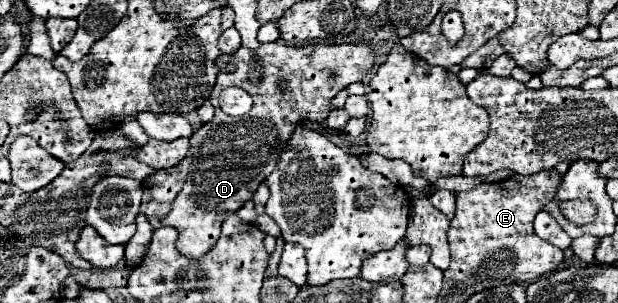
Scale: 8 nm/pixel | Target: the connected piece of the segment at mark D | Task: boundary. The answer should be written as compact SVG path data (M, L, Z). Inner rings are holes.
M265 43L262 44L257 53L241 47L239 51L235 51L233 55L219 55L217 57L217 67L221 69L217 75L217 83L211 91L211 105L215 107L215 117L205 123L201 129L197 129L191 137L191 147L187 157L181 161L181 165L167 169L165 175L157 175L157 171L153 175L149 175L143 181L143 203L141 203L141 213L147 217L147 221L151 223L153 229L159 227L175 227L179 231L179 239L175 243L177 251L189 259L199 259L201 255L205 255L217 241L219 233L221 233L221 223L225 221L225 217L229 213L235 213L237 209L241 209L257 191L257 187L273 173L275 169L275 147L287 143L295 131L295 127L299 123L311 121L311 123L319 123L323 129L327 129L327 117L331 113L331 101L333 97L349 87L351 83L357 83L363 79L363 75L367 75L373 67L375 55L369 49L369 45L359 43L359 45L305 45L305 47L289 47L283 43ZM260 56L260 63L264 66L264 75L259 85L253 85L247 79L247 71L251 67L251 61ZM227 63L235 63L237 71L235 73L227 73L223 67ZM285 83L285 91L281 91L277 85ZM225 87L241 87L245 89L251 97L253 97L253 109L243 115L243 117L231 117L221 113L219 109L219 93Z

